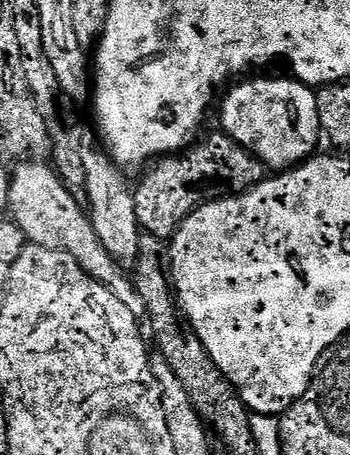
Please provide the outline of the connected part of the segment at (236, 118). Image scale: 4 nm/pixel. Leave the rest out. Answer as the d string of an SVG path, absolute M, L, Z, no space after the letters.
M296 78L248 80L234 83L224 93L226 96L221 106L220 124L222 131L268 169L288 170L304 164L318 151L317 143L323 137L316 106L317 92Z

